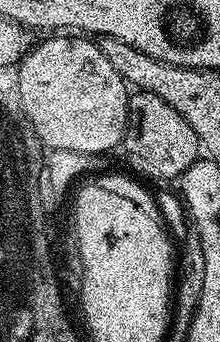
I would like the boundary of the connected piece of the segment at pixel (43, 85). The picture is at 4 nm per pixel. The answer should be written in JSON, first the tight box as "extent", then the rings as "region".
{"extent":[17,35,130,153],"region":[[[49,35],[46,41],[32,46],[21,58],[17,73],[19,104],[27,107],[32,132],[46,145],[46,150],[62,149],[76,153],[109,153],[125,140],[127,107],[130,86],[125,84],[119,71],[111,67],[107,55],[103,55],[100,44],[85,35]]]}

